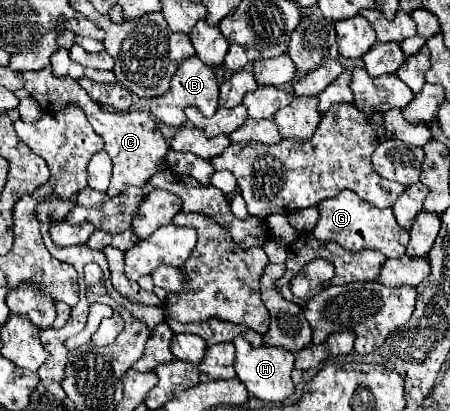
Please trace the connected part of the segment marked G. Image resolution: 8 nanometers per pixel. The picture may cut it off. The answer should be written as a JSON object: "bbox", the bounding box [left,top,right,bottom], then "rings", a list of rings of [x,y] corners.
{"bbox":[314,190,408,258],"rings":[[[344,190],[334,198],[322,200],[318,208],[320,208],[320,220],[314,228],[314,236],[318,240],[324,240],[324,242],[334,240],[350,252],[372,248],[372,250],[380,250],[388,258],[400,258],[406,254],[408,230],[402,230],[402,226],[398,226],[392,208],[380,210],[374,204],[358,198],[358,194],[354,194],[352,190]]]}

